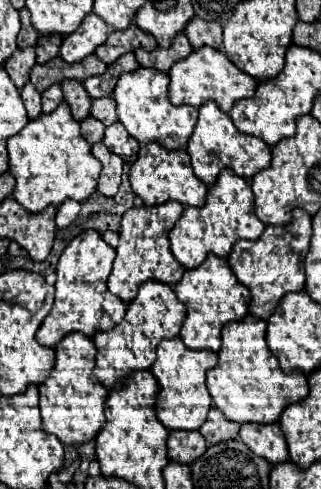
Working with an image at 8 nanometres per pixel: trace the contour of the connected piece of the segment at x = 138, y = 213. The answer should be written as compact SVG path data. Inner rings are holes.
M168 201L156 207L132 207L124 213L120 227L120 243L116 247L116 261L108 279L110 293L120 297L124 303L130 303L144 281L176 285L182 279L184 267L174 259L168 243L168 231L176 225L182 211L184 207L178 201Z

